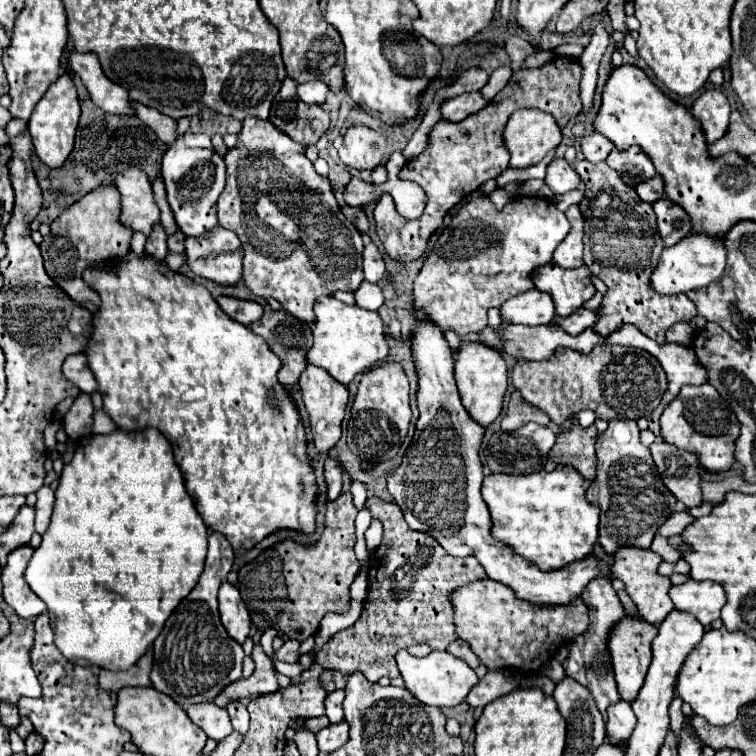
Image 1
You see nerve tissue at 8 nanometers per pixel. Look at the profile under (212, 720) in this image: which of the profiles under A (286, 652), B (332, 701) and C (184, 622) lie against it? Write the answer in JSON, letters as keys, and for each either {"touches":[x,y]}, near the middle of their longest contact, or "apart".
{"A":"apart","B":"apart","C":{"touches":[198,703]}}

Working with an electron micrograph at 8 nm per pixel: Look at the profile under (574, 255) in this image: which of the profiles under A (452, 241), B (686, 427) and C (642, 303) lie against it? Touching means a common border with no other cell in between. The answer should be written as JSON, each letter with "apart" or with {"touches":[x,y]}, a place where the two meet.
{"A":{"touches":[565,236]},"B":"apart","C":{"touches":[583,233]}}

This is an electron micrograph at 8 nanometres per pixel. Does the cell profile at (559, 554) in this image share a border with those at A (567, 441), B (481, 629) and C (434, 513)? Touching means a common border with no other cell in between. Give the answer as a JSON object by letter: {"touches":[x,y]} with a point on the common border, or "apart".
{"A":{"touches":[575,469]},"B":"apart","C":{"touches":[511,546]}}

